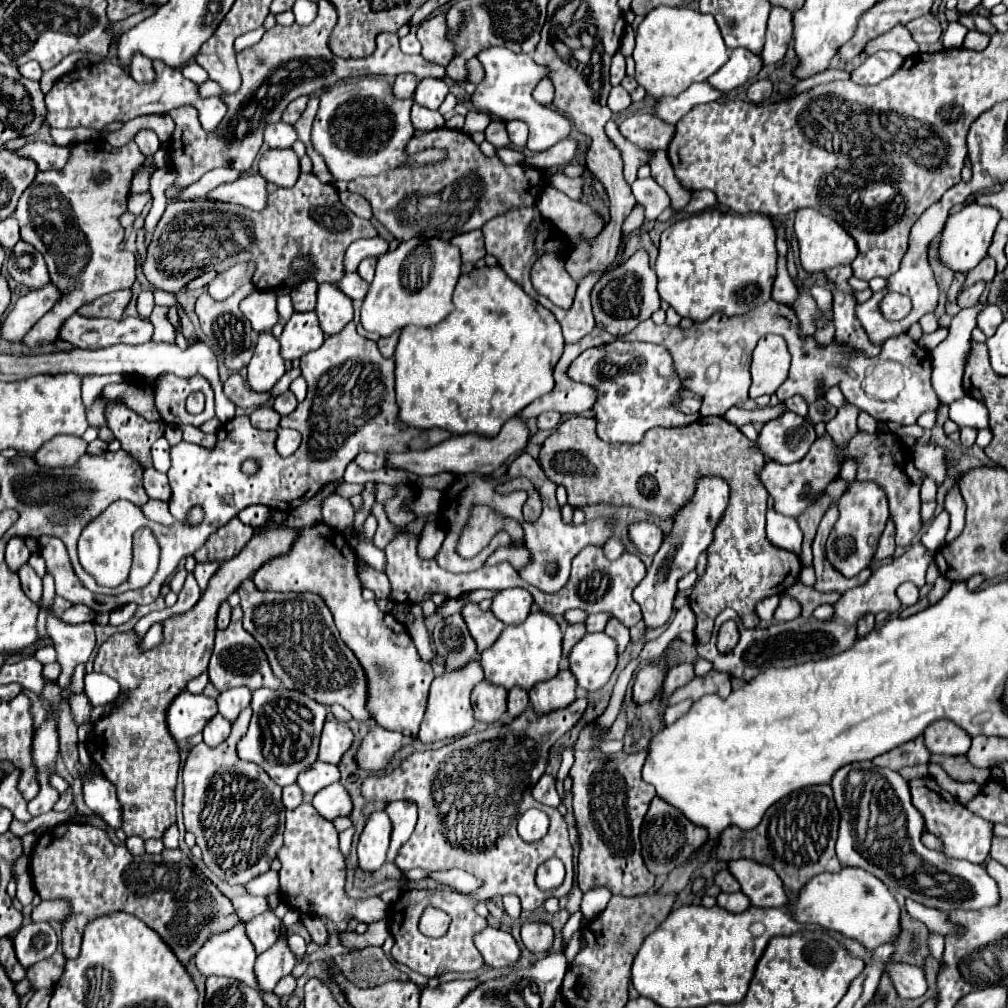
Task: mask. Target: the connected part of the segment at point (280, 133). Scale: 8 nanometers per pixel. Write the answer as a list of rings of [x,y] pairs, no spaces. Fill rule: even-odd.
[[[277,122],[265,128],[265,142],[269,148],[291,148],[297,140],[297,130],[291,124]]]

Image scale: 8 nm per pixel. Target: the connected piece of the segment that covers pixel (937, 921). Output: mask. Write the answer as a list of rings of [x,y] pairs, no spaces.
[[[911,898],[905,902],[905,908],[907,908],[907,912],[909,912],[913,918],[925,922],[925,926],[927,926],[929,930],[933,930],[933,932],[939,932],[939,934],[945,936],[945,934],[949,934],[949,932],[955,930],[953,924],[947,920],[947,914],[943,914],[943,912],[939,912],[939,910],[935,910],[935,908],[927,908],[927,906],[923,906],[923,904],[911,900]]]

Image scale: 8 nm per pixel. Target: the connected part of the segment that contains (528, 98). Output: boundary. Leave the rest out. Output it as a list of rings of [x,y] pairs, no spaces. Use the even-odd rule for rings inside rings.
[[[487,48],[483,52],[479,52],[479,62],[485,70],[485,78],[477,84],[473,96],[471,96],[471,104],[473,108],[487,112],[493,118],[499,118],[503,122],[507,120],[523,120],[529,126],[529,144],[527,148],[531,152],[543,152],[549,146],[557,144],[559,140],[565,140],[571,132],[571,122],[559,114],[557,110],[539,104],[531,94],[535,90],[535,86],[545,80],[549,76],[547,66],[539,66],[529,54],[515,54],[507,48]]]

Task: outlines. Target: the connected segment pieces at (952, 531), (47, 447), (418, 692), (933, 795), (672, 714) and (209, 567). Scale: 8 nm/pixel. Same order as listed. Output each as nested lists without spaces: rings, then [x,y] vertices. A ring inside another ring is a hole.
[[[951,486],[947,490],[947,494],[945,494],[945,510],[951,516],[947,542],[953,542],[961,534],[961,530],[965,526],[965,502],[963,502],[963,496],[959,494],[957,486]]]
[[[55,436],[51,442],[43,444],[37,450],[35,462],[47,468],[75,466],[75,462],[79,462],[85,450],[87,450],[87,442],[83,442],[77,436]]]
[[[323,522],[297,530],[297,540],[287,554],[271,558],[255,574],[253,582],[263,592],[313,592],[327,602],[343,642],[353,650],[367,674],[367,710],[377,726],[417,738],[433,682],[431,662],[421,660],[405,628],[389,612],[381,612],[377,600],[363,600],[355,576],[357,554],[345,536]]]
[[[913,778],[909,780],[909,790],[913,798],[913,806],[923,814],[925,828],[939,836],[945,842],[945,852],[951,858],[965,858],[973,864],[983,864],[991,850],[991,838],[993,838],[993,824],[985,822],[983,818],[977,818],[973,812],[969,812],[965,806],[949,800],[947,796],[939,794],[939,786],[933,782],[933,778]]]
[[[687,698],[687,700],[683,700],[679,706],[669,706],[667,710],[665,710],[665,714],[663,714],[663,720],[665,720],[665,724],[673,724],[675,720],[677,720],[677,716],[681,716],[681,714],[685,714],[689,708],[691,708],[691,700]]]
[[[203,562],[203,564],[195,564],[195,570],[193,570],[193,576],[201,588],[201,592],[207,588],[207,582],[209,578],[217,572],[219,568],[219,562]]]

